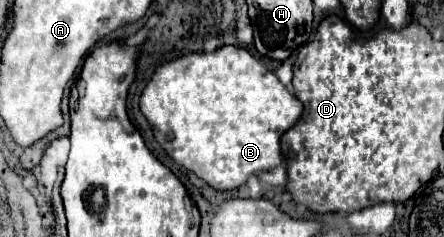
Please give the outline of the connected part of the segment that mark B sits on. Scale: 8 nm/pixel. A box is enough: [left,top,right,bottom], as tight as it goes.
[140,45,304,191]

